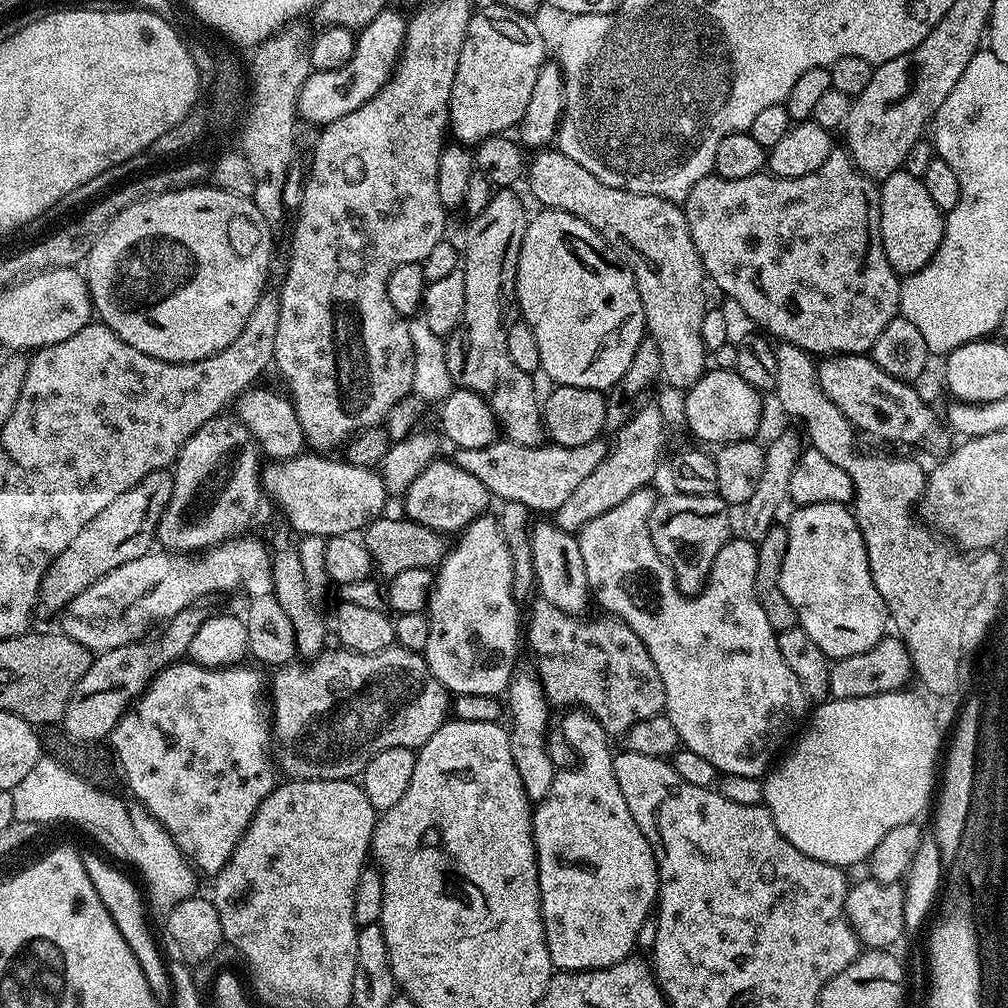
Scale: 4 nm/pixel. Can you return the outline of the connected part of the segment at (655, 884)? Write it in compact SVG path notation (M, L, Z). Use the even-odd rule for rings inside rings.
M581 708L567 711L558 730L566 738L566 742L576 751L578 763L564 769L568 774L568 792L550 792L546 798L539 801L532 809L532 841L536 847L536 870L538 874L538 886L540 887L540 913L544 923L546 934L546 946L550 950L553 969L562 972L593 972L599 968L609 968L618 962L629 959L633 955L632 947L636 944L636 935L644 928L644 923L649 923L650 913L653 911L656 897L660 891L660 876L656 872L656 859L652 853L650 842L638 830L638 822L634 822L632 806L622 798L622 790L618 790L618 782L614 778L612 769L613 749L608 749L609 733L588 712Z

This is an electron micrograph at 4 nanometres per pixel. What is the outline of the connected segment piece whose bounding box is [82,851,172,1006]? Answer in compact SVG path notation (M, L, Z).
M85 851L82 856L82 862L88 866L86 874L93 882L96 898L102 902L102 906L106 906L114 926L118 926L118 934L122 934L122 938L126 938L126 946L130 946L130 950L134 950L134 958L138 958L138 966L142 966L142 974L146 974L146 982L150 986L152 997L156 1000L157 1005L171 1005L171 978L168 977L165 957L162 955L158 944L158 949L156 949L156 944L152 941L152 932L148 929L148 920L144 917L145 897L142 895L138 884L138 889L136 889L135 882L126 873L119 872L115 868L115 866L117 867L115 863L109 862L99 851L96 852L87 853Z

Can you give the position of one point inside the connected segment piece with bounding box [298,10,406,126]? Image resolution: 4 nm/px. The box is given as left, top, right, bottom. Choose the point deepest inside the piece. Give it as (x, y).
(328, 94)

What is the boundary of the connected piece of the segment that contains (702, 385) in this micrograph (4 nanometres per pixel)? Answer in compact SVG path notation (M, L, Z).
M713 367L705 371L704 376L698 378L698 382L694 382L683 396L684 420L688 423L689 430L698 439L712 444L708 446L751 440L757 435L755 432L759 430L760 419L764 416L761 393L735 370Z

